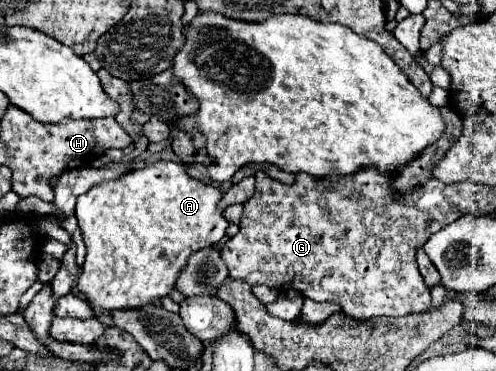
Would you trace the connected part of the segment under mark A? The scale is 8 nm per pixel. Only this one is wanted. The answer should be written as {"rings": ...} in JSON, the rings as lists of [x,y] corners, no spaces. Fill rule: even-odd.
{"rings":[[[155,161],[143,169],[129,171],[115,181],[95,185],[89,189],[89,193],[77,197],[75,217],[87,245],[87,257],[77,281],[77,289],[87,295],[93,311],[141,307],[169,295],[179,271],[187,263],[187,257],[201,247],[217,245],[225,237],[229,221],[225,221],[223,209],[217,205],[223,195],[225,191],[221,187],[187,175],[183,163]]]}

